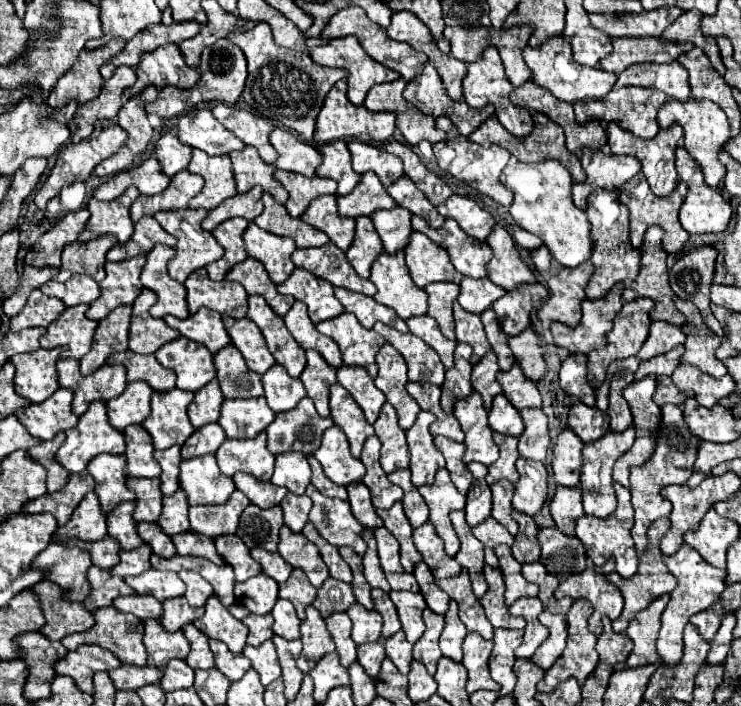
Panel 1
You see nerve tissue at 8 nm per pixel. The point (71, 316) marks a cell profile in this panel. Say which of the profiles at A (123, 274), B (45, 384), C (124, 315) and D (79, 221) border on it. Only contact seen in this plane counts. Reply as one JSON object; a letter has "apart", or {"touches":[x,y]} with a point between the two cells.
{"A":{"touches":[89,318]},"B":{"touches":[51,348]},"C":{"touches":[92,341]},"D":"apart"}

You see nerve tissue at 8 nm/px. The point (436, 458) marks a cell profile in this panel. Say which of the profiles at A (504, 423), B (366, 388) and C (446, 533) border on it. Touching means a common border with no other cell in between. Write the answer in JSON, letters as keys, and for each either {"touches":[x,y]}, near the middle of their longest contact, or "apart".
{"A":"apart","B":"apart","C":{"touches":[433,478]}}

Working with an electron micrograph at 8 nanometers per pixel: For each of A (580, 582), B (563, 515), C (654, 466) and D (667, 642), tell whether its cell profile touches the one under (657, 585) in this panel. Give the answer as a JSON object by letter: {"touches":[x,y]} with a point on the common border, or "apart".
{"A":{"touches":[620,594]},"B":"apart","C":{"touches":[653,522]},"D":{"touches":[671,573]}}

